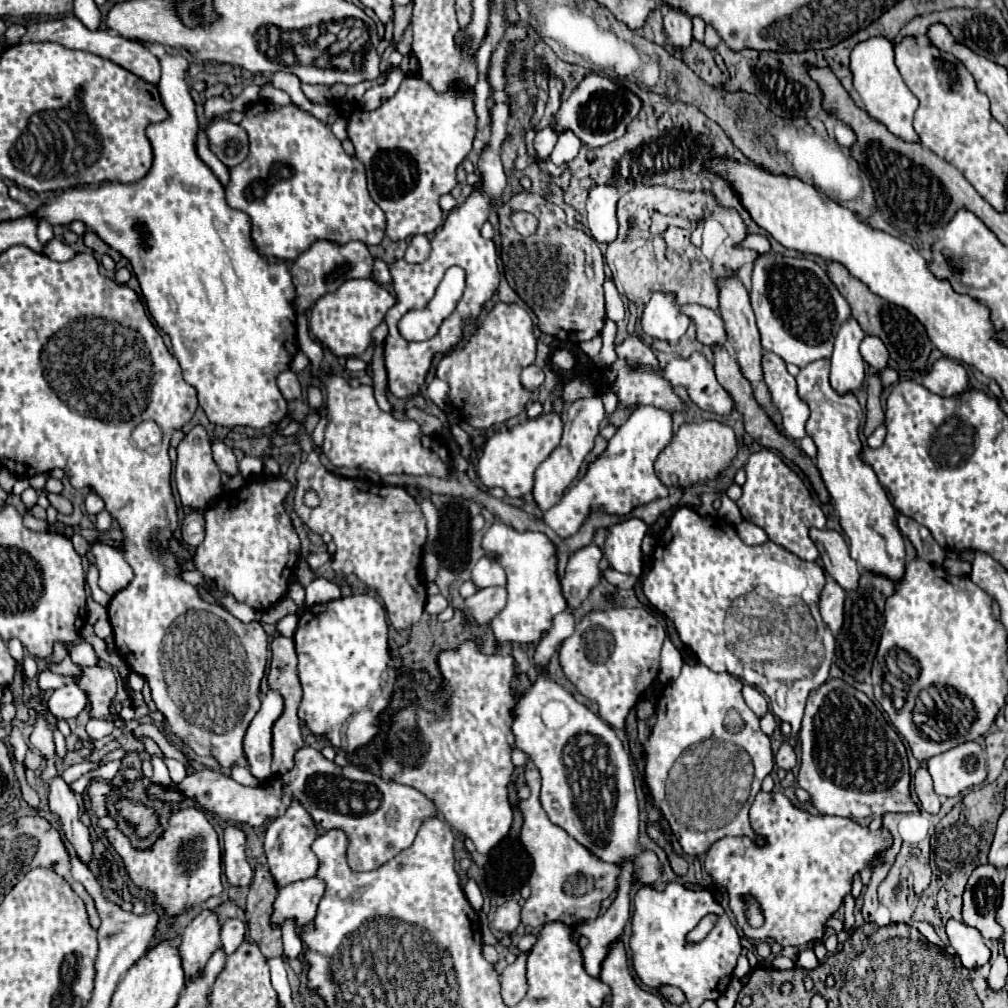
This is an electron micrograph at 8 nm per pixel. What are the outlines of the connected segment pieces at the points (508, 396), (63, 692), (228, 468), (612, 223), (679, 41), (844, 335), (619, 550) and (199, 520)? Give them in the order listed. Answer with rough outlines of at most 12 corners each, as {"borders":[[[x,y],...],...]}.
{"borders":[[[496,303],[436,377],[472,427],[518,415],[532,393],[530,315]],[[70,683],[46,701],[56,719],[74,719],[88,699]],[[214,441],[216,465],[226,475],[238,473],[236,457],[226,443]],[[602,185],[586,201],[588,229],[600,243],[616,239],[616,187]],[[662,9],[670,45],[692,41],[690,17],[682,9]],[[848,319],[836,335],[830,385],[858,393],[866,369],[858,351],[864,331]],[[628,519],[610,529],[604,555],[612,569],[642,575],[646,523]],[[202,511],[182,521],[182,539],[198,547],[204,539]]]}

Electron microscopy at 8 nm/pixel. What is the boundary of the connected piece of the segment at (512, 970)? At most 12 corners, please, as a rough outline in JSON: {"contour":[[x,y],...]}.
{"contour":[[526,957],[500,973],[502,999],[514,1007],[526,995]]}

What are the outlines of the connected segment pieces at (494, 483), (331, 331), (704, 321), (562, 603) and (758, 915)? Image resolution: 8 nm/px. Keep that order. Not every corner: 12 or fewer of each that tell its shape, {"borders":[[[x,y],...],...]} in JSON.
{"borders":[[[548,413],[482,443],[478,477],[508,497],[532,493],[536,467],[558,447]],[[344,281],[310,311],[310,331],[338,357],[372,345],[396,297]],[[682,305],[696,325],[696,341],[726,343],[724,321],[702,305]],[[494,523],[482,539],[508,571],[494,633],[538,643],[566,599],[544,533]],[[744,895],[746,917],[752,927],[764,925],[762,907],[756,897]]]}

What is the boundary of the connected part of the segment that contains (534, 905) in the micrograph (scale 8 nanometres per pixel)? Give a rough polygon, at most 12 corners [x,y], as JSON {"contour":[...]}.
{"contour":[[538,769],[520,841],[534,865],[522,923],[596,919],[618,867],[550,823]]}

